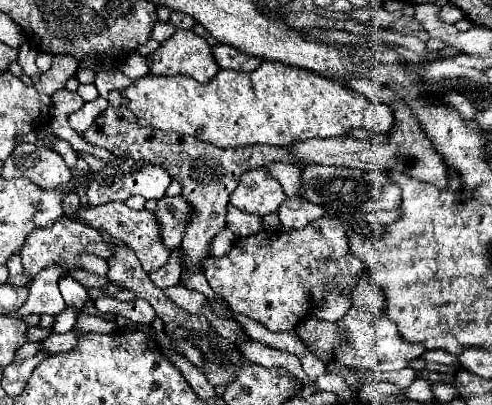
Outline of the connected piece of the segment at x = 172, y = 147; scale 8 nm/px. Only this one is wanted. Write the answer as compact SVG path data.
M112 91L108 103L110 105L106 113L102 113L94 121L94 125L86 133L82 133L82 137L88 143L104 147L114 155L128 155L132 159L144 159L154 165L162 165L170 173L170 177L182 185L182 195L194 207L192 221L188 223L184 241L180 245L184 251L184 265L188 271L204 269L204 257L210 257L210 245L214 235L226 227L224 217L226 217L228 195L236 189L242 173L250 169L266 167L272 161L284 161L284 163L294 163L298 167L304 167L304 163L296 161L284 147L246 145L236 149L222 149L190 135L166 133L156 127L142 127L138 125L136 115L126 107L126 99L120 95L120 91Z

